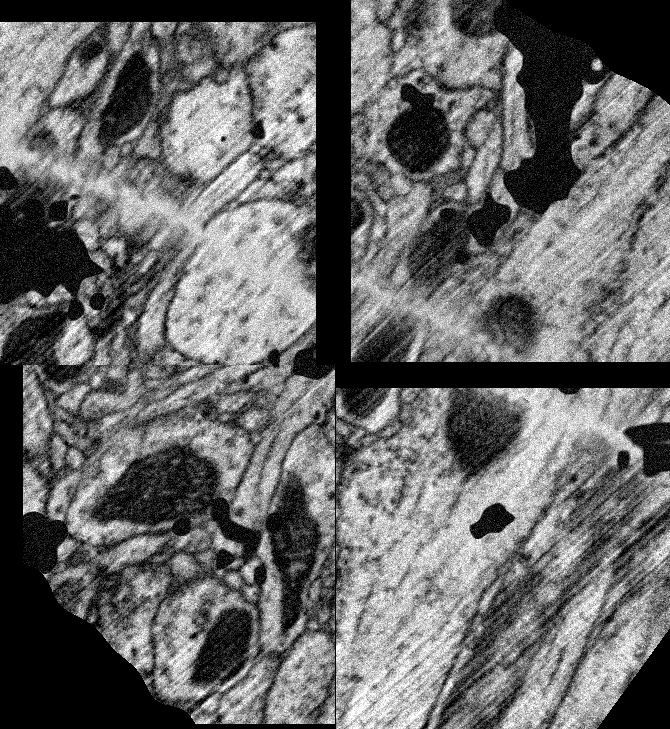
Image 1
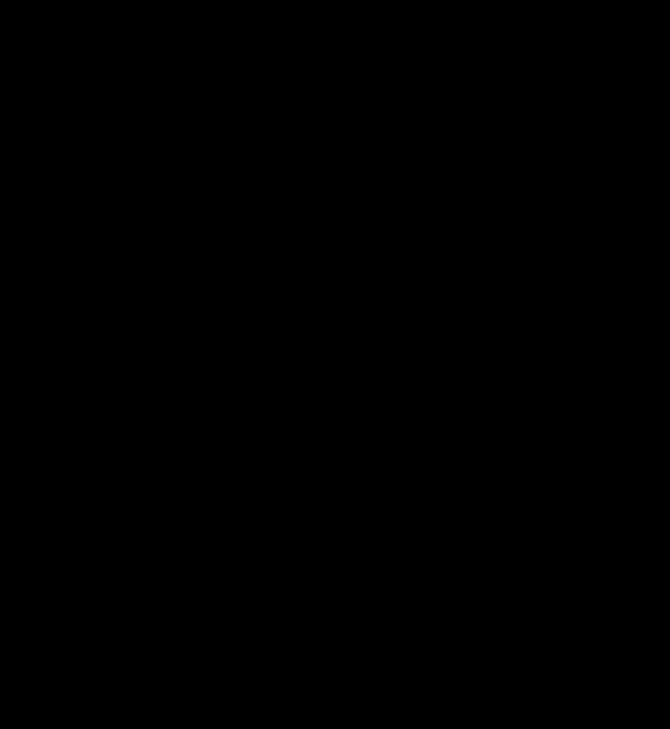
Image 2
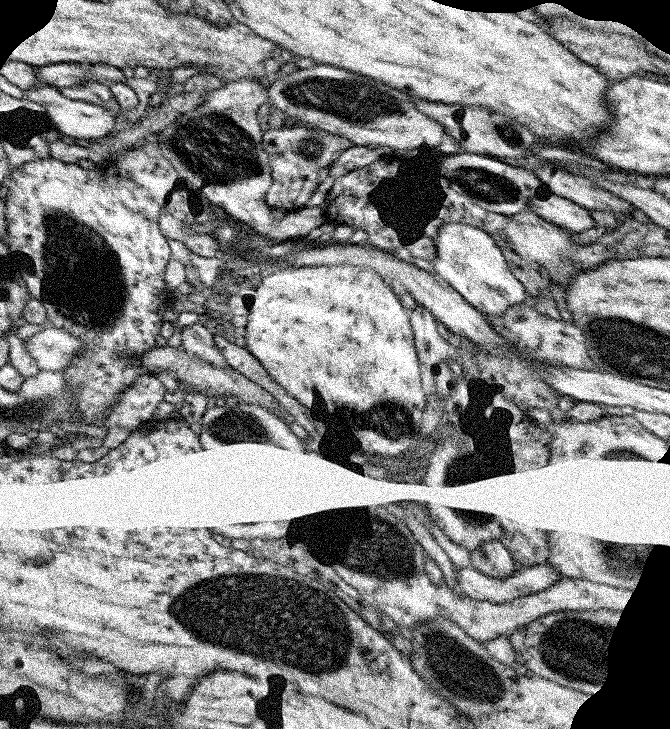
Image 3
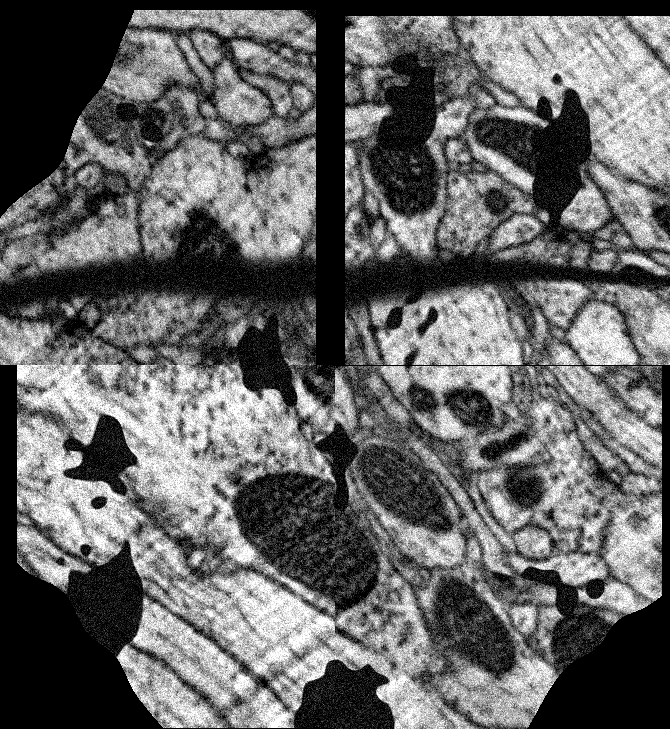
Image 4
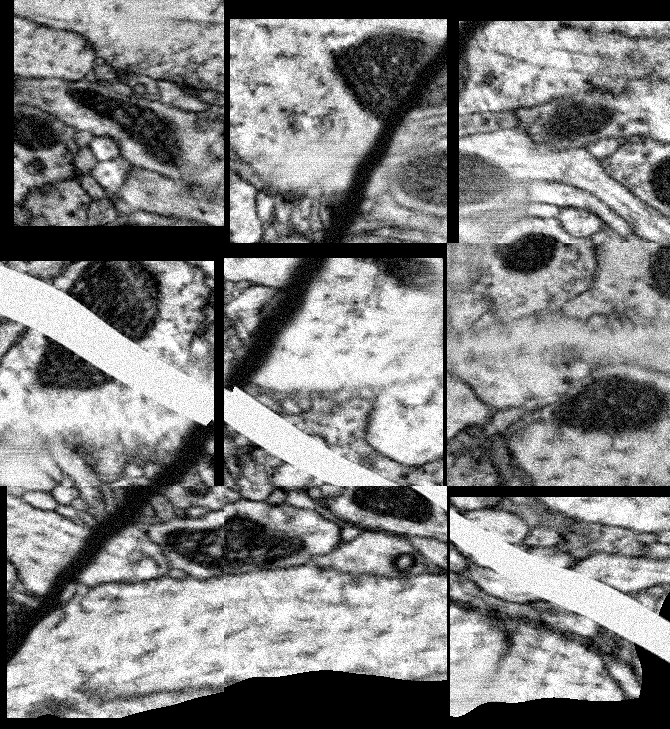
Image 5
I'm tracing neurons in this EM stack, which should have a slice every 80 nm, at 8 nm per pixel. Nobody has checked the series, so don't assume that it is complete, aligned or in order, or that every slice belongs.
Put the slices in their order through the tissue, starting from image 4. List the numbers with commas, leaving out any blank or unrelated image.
4, 3, 5, 1

